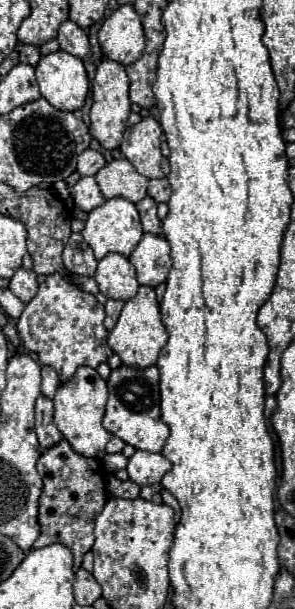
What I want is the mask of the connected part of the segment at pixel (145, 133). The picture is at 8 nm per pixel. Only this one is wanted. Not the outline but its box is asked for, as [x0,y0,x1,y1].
[120,116,162,178]

